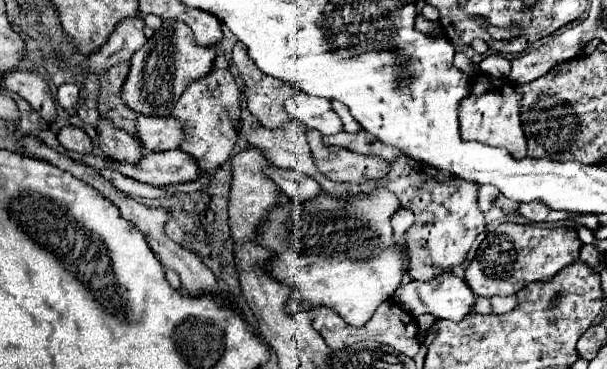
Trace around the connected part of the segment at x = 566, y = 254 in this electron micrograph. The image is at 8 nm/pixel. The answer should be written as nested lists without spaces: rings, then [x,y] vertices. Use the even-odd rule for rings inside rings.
[[[501,223],[493,233],[489,233],[475,253],[473,261],[465,269],[465,281],[475,295],[513,295],[533,281],[549,281],[563,267],[579,259],[581,241],[573,227],[537,227],[521,223]]]

